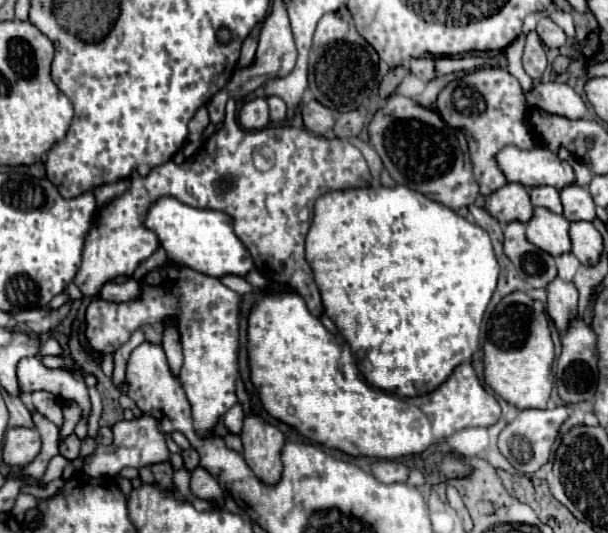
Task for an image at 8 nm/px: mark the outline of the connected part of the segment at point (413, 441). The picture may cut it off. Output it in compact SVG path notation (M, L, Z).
M269 291L267 295L259 297L257 305L249 313L247 353L251 381L257 387L259 397L263 399L265 411L271 417L287 423L289 427L295 427L303 437L311 439L313 443L339 449L355 457L397 459L403 455L421 453L433 441L465 427L495 425L501 415L497 399L485 391L469 363L461 363L453 371L453 375L433 393L413 399L377 391L377 387L363 389L363 385L355 385L355 375L359 375L359 369L353 363L353 355L347 343L331 335L320 319L309 313L303 297L293 291Z

